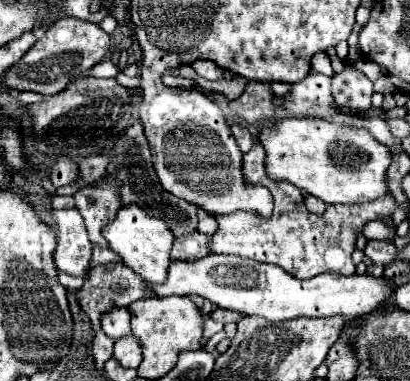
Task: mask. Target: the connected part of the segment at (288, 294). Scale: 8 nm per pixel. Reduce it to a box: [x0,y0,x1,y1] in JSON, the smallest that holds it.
[147,254,391,322]

